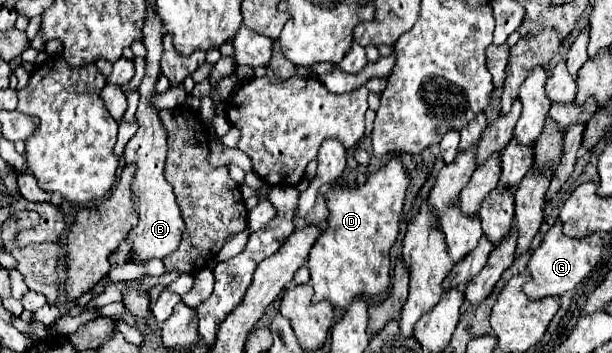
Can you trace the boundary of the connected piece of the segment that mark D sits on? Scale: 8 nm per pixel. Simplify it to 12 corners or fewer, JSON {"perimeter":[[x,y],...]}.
{"perimeter":[[407,169],[325,185],[307,257],[315,303],[389,289]]}

